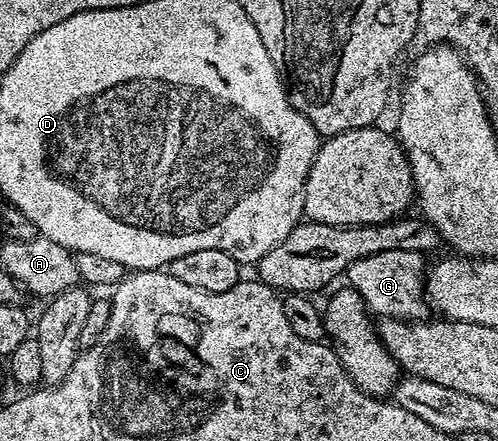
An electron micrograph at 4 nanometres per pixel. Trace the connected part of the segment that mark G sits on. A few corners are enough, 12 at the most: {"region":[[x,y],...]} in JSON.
{"region":[[383,251],[348,266],[347,286],[373,316],[430,311],[426,261]]}

